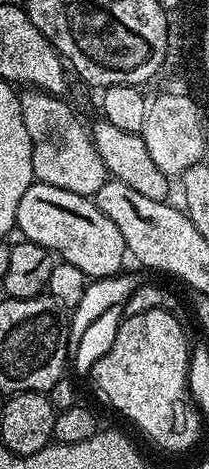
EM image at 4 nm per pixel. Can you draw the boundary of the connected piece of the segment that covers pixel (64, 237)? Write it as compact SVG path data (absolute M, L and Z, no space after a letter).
M35 182L28 190L24 190L24 198L20 198L18 207L16 228L19 233L22 231L21 235L33 244L50 249L51 253L57 254L65 263L84 270L87 278L117 276L124 268L122 259L127 259L128 256L124 238L120 230L116 230L116 222L112 222L112 218L102 213L91 197L72 194L72 190L60 190L60 186Z

